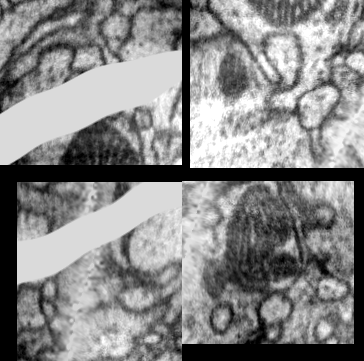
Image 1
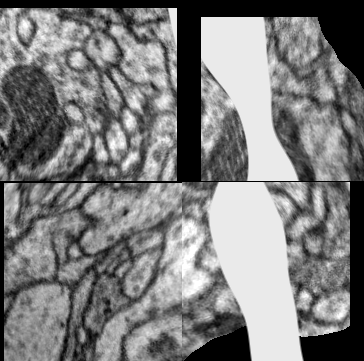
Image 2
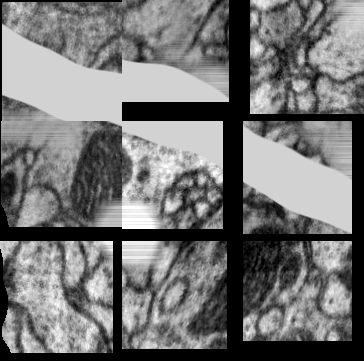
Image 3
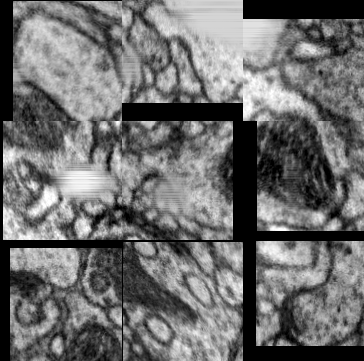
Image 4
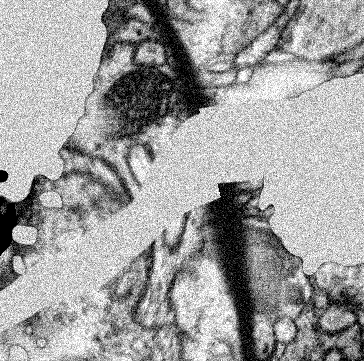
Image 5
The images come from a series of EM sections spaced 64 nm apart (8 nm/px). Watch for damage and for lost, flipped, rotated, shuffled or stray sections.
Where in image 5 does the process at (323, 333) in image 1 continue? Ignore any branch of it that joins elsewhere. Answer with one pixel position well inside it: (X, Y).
(332, 360)

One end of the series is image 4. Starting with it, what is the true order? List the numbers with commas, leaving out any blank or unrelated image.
4, 3, 2, 5, 1

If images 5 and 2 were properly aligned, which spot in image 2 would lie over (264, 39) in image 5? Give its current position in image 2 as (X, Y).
(80, 292)

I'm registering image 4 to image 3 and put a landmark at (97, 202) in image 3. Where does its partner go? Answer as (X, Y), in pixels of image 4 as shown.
(303, 189)

